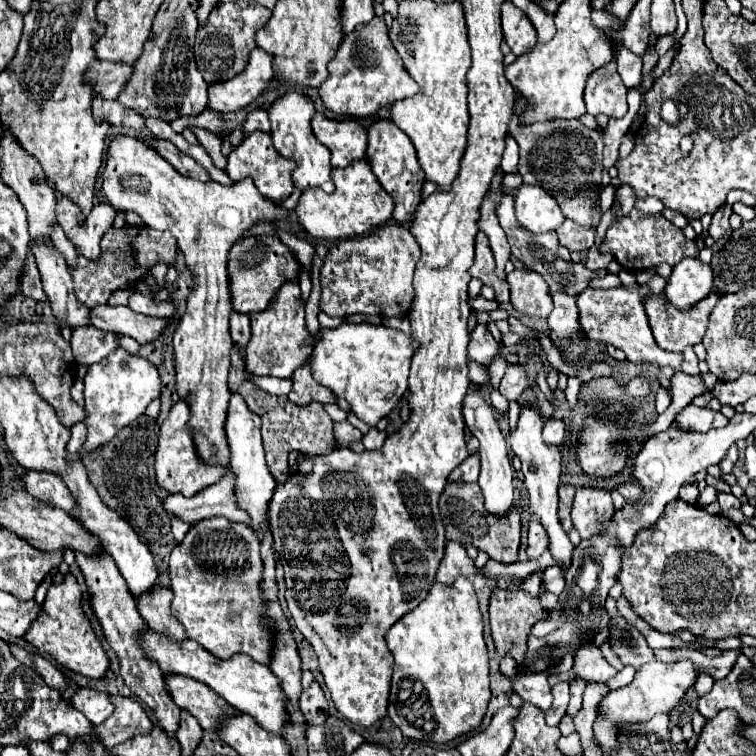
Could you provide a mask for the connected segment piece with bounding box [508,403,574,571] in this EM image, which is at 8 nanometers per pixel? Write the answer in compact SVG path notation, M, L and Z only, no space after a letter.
M528 403L522 405L522 413L520 413L520 421L518 421L518 429L510 435L510 449L514 451L514 455L520 457L522 461L522 473L524 473L524 483L530 495L530 515L538 517L542 527L548 533L550 539L550 553L552 557L558 561L558 567L562 571L566 571L570 567L570 559L572 559L572 551L574 545L570 543L566 531L562 529L562 523L558 519L558 483L560 483L560 463L562 463L562 455L560 449L546 445L542 439L542 425L544 419L542 415L532 409Z

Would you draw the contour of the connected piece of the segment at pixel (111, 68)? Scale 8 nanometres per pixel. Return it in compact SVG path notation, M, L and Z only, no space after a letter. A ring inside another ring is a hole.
M96 61L86 71L86 79L94 83L94 93L104 99L116 99L120 89L128 85L128 75L132 75L132 65L120 65L110 61Z

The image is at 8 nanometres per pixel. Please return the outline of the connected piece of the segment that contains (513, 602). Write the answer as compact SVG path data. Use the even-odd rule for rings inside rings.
M496 587L490 597L490 625L492 625L492 637L494 637L498 653L504 655L508 651L518 663L522 663L526 653L524 647L526 647L528 633L532 625L544 617L546 617L546 611L540 607L538 597L530 597L528 593L522 593L522 591L510 593L504 587Z

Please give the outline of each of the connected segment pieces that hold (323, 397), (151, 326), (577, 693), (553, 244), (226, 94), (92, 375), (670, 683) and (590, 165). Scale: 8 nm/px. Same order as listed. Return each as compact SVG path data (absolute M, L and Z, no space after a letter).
M304 363L300 369L296 369L296 373L292 375L292 383L294 383L294 387L292 387L288 399L294 401L296 405L308 405L312 401L336 403L336 395L328 387L322 387L320 383L314 381L310 363Z
M96 305L96 309L92 309L92 325L102 331L114 331L120 335L134 337L138 343L144 345L154 341L162 333L166 319L146 317L130 311L124 305Z
M578 677L576 681L570 681L570 705L568 705L568 715L574 715L582 707L582 693L584 693L584 679Z
M504 193L504 197L500 199L500 205L496 205L496 217L498 217L504 233L508 235L512 255L516 259L520 259L528 269L540 273L546 279L546 283L550 285L550 295L558 293L558 287L560 287L560 291L564 291L568 295L580 295L588 287L592 271L586 269L582 263L570 261L570 251L558 243L558 237L554 231L532 233L532 231L524 229L514 215L514 197L510 193Z
M262 49L250 53L244 73L238 73L230 81L216 83L208 89L208 107L214 111L236 111L250 105L274 79L272 55Z
M116 349L100 363L90 365L84 377L88 437L82 447L82 453L108 443L118 433L118 429L136 421L146 411L150 401L160 397L160 389L162 389L162 381L156 365L150 363L146 357L140 355L132 357L124 349Z
M650 661L648 665L642 665L642 669L636 671L636 677L630 685L620 687L610 691L600 703L598 703L598 713L594 721L594 737L600 749L608 755L612 755L616 749L620 749L618 737L620 729L624 725L632 723L644 723L650 721L656 713L668 713L672 711L686 689L694 685L698 673L696 667L690 661L678 661L678 663L660 663L660 661Z
M516 101L510 119L510 135L520 147L518 171L524 177L526 185L540 185L556 197L566 219L574 221L580 227L596 227L600 221L598 197L602 187L602 149L604 149L604 131L588 129L578 119L562 121L544 121L534 125L520 125L520 113L524 111L524 101Z

